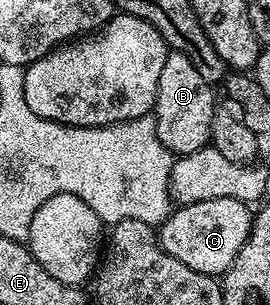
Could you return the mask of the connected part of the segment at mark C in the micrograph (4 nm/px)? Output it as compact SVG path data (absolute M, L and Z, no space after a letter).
M207 199L174 208L169 218L159 226L161 249L167 251L179 263L187 263L191 271L224 275L231 267L239 247L249 234L253 225L251 209L246 202L239 199Z

